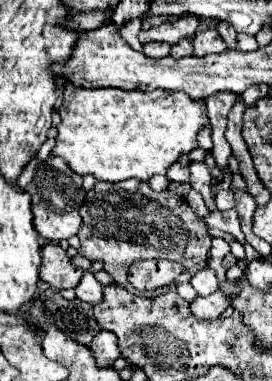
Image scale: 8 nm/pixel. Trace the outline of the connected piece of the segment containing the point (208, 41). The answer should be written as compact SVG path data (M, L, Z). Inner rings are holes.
M205 30L197 32L193 38L194 56L201 58L207 54L218 54L227 50L223 38L217 30Z

